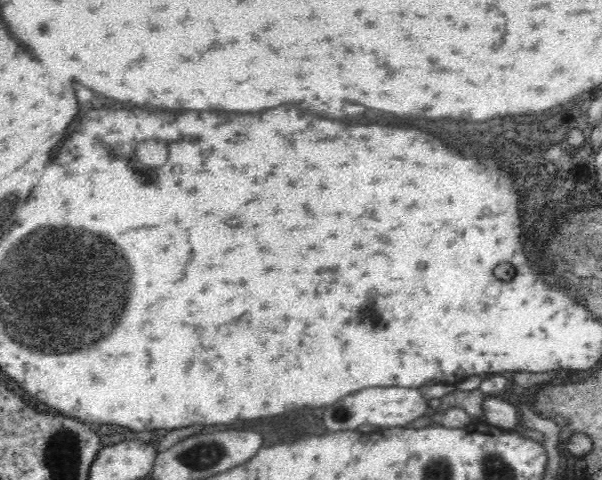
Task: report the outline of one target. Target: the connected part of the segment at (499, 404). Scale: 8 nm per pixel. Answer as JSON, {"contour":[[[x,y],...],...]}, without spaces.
{"contour":[[[485,397],[482,403],[483,418],[486,426],[511,431],[520,428],[520,411],[505,398]]]}

